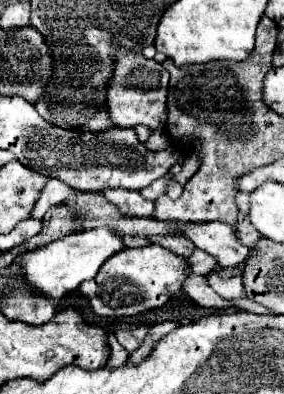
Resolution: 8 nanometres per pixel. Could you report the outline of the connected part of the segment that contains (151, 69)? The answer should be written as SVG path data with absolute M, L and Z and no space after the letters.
M118 50L116 68L108 86L108 112L118 128L134 128L144 124L152 130L166 126L166 98L168 98L168 72L156 60L148 60L138 52Z

